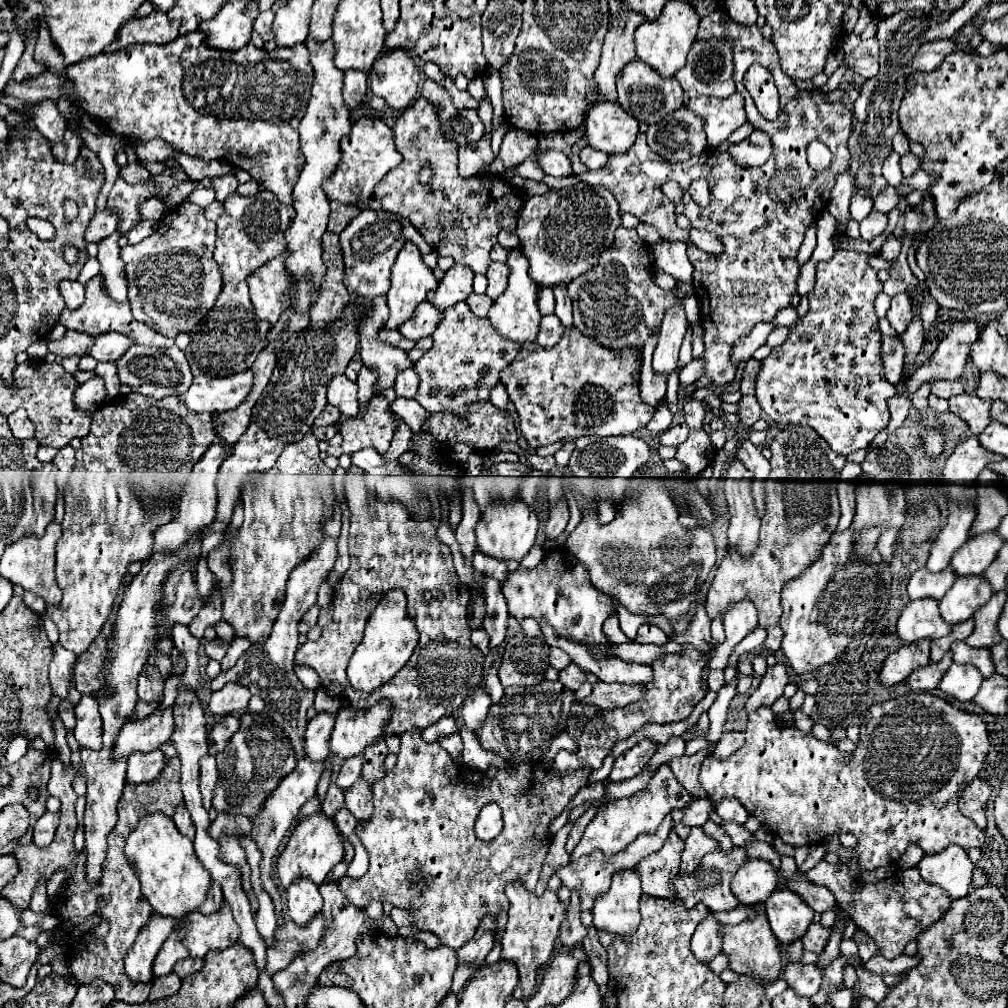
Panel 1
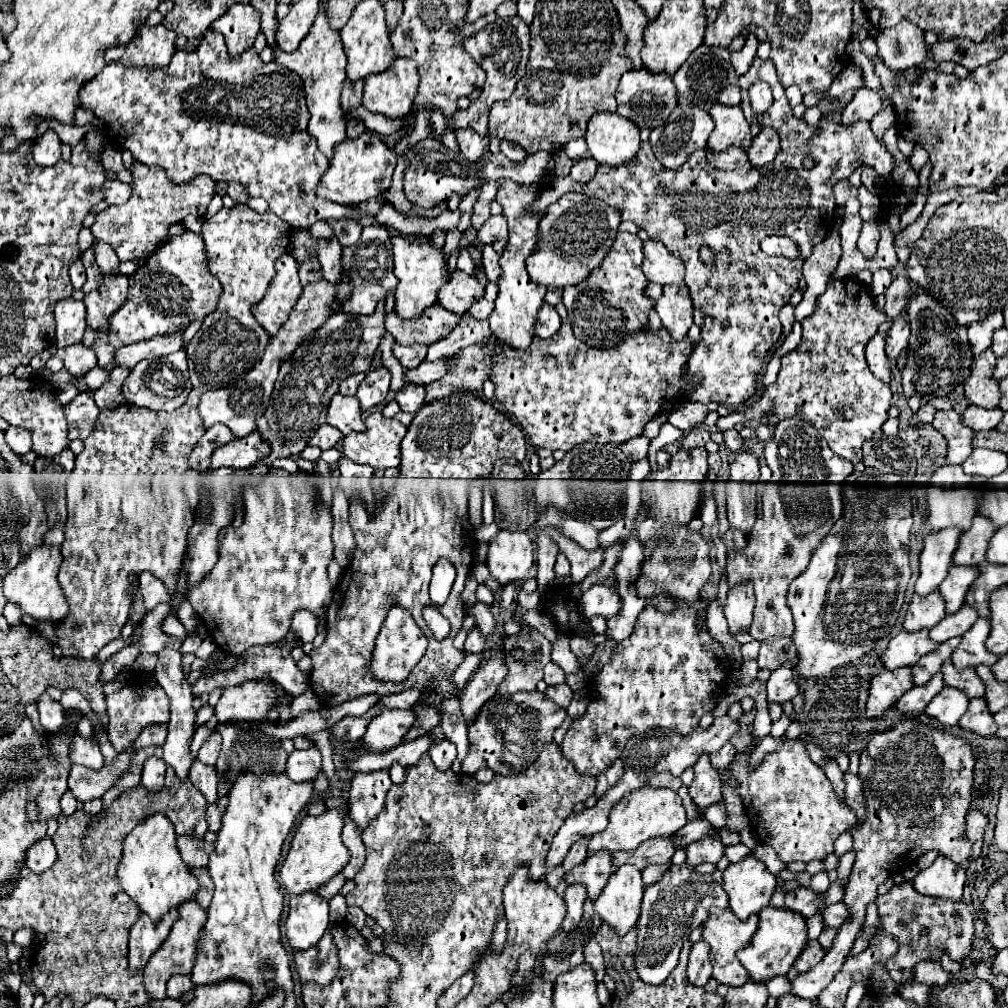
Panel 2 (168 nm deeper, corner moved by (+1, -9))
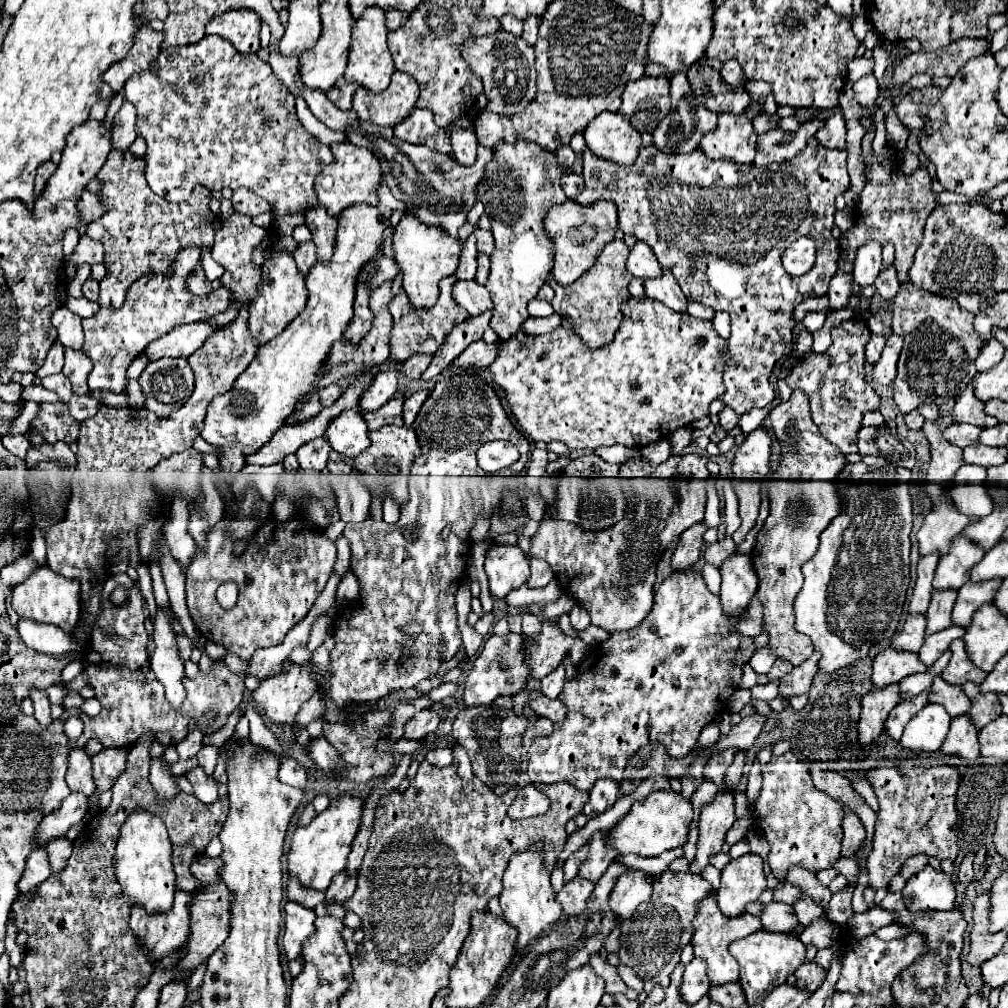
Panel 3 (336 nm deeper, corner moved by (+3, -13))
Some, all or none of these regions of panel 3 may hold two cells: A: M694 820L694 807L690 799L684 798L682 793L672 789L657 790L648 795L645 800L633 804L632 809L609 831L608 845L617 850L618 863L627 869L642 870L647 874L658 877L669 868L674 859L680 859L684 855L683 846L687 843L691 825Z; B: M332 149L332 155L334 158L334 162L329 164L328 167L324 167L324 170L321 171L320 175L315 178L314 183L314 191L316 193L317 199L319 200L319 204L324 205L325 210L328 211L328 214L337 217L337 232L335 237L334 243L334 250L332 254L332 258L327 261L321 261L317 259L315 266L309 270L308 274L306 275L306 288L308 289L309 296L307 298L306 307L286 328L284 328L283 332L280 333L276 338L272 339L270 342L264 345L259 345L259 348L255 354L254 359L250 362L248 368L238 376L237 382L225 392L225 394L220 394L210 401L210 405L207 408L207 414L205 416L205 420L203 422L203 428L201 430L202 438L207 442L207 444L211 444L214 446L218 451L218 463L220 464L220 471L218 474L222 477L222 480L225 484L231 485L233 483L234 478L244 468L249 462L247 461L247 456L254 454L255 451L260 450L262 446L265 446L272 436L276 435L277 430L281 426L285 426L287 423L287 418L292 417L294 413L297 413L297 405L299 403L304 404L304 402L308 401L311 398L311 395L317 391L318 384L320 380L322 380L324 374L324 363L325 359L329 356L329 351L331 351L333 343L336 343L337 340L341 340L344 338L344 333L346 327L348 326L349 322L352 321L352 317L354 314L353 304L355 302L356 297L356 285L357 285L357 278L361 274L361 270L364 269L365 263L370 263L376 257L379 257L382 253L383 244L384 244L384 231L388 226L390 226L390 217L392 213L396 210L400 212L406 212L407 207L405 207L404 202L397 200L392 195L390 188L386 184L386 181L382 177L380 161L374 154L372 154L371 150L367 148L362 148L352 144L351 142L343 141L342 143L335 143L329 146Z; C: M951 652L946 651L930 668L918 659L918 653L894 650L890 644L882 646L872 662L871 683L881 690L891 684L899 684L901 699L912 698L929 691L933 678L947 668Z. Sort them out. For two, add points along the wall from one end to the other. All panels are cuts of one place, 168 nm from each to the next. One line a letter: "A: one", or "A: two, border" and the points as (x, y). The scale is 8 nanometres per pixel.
A: two, border (682, 847), (678, 846), (654, 856), (641, 856), (633, 853), (619, 855)
B: two, border (383, 179), (377, 185), (376, 202), (372, 205), (362, 202), (350, 205), (337, 217)
C: two, border (927, 669), (919, 673), (911, 673), (899, 683)

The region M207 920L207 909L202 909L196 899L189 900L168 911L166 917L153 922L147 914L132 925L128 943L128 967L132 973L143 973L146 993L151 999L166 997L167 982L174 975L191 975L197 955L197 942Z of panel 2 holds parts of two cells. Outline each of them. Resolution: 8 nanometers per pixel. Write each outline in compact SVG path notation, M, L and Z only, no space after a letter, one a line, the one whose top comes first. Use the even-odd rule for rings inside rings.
M196 899L189 900L177 907L179 917L174 921L170 935L164 944L152 954L150 961L146 963L143 973L143 981L146 993L151 999L162 1000L166 997L167 982L174 975L191 975L197 955L197 942L201 936L202 927L207 920L207 909L202 909Z
M177 908L168 911L166 917L153 922L147 914L132 925L128 943L128 967L132 973L144 971L146 963L150 961L152 954L159 950L166 938L170 935L174 921L179 917Z

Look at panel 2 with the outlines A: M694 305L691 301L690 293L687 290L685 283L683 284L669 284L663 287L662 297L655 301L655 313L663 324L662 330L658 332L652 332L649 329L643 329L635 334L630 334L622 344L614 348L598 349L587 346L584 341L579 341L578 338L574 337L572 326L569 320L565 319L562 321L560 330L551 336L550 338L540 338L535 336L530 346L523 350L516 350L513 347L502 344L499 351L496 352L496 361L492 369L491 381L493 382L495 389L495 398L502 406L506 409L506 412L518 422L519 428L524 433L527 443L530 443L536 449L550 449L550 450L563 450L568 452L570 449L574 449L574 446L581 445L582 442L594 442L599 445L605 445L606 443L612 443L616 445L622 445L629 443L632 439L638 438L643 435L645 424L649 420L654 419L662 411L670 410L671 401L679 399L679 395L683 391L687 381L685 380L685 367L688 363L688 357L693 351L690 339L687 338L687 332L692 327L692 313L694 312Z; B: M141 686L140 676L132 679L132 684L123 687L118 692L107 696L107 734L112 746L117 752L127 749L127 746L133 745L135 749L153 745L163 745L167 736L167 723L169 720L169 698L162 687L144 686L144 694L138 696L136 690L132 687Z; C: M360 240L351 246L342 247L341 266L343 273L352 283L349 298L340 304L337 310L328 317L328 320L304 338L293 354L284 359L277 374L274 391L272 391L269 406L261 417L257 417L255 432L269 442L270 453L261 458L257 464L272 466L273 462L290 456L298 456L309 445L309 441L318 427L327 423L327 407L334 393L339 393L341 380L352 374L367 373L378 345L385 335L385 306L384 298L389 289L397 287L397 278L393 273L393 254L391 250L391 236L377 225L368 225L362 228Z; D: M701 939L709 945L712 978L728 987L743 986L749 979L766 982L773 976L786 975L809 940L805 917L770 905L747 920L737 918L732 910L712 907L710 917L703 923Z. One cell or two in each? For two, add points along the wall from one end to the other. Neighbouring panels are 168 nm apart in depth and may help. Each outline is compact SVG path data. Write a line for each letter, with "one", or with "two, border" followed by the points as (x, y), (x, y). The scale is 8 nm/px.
A: two, border (663, 328), (672, 339), (681, 340), (686, 337)
B: two, border (166, 723), (148, 724), (134, 739), (133, 744)
C: two, border (382, 301), (369, 314), (355, 315), (340, 310)
D: two, border (759, 915), (757, 928), (749, 942), (735, 953), (735, 957), (744, 966), (750, 978)

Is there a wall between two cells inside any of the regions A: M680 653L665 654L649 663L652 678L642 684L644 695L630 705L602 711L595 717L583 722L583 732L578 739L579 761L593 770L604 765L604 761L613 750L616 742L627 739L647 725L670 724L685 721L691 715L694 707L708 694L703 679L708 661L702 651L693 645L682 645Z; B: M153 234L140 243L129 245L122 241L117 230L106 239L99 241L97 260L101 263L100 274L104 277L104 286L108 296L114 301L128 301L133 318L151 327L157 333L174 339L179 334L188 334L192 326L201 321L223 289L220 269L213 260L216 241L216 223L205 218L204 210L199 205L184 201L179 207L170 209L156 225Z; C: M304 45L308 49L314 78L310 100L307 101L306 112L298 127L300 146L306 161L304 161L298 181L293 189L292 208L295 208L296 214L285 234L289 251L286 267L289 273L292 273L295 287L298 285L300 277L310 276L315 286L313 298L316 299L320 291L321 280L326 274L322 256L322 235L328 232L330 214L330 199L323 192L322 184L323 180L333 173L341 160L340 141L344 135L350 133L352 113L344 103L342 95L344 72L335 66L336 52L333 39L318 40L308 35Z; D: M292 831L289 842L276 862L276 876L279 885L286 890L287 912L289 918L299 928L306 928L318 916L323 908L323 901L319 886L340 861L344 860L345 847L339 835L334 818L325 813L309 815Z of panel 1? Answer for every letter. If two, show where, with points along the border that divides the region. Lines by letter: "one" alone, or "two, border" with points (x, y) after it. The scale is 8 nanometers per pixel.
A: one
B: two, border (122, 245), (119, 256), (125, 268), (128, 299)
C: one
D: two, border (318, 886), (312, 880), (301, 877), (286, 890)

